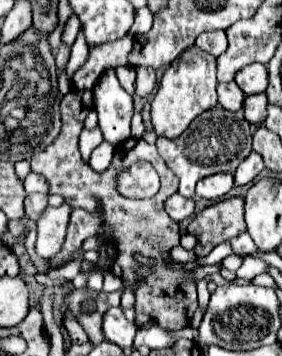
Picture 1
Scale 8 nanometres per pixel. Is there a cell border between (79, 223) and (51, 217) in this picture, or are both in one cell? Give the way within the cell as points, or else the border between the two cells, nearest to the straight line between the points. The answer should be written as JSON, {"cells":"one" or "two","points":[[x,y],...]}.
{"cells":"two","points":[[48,259],[50,259],[52,256],[55,256],[62,249],[64,240],[66,239],[70,214],[72,213],[73,209]]}

